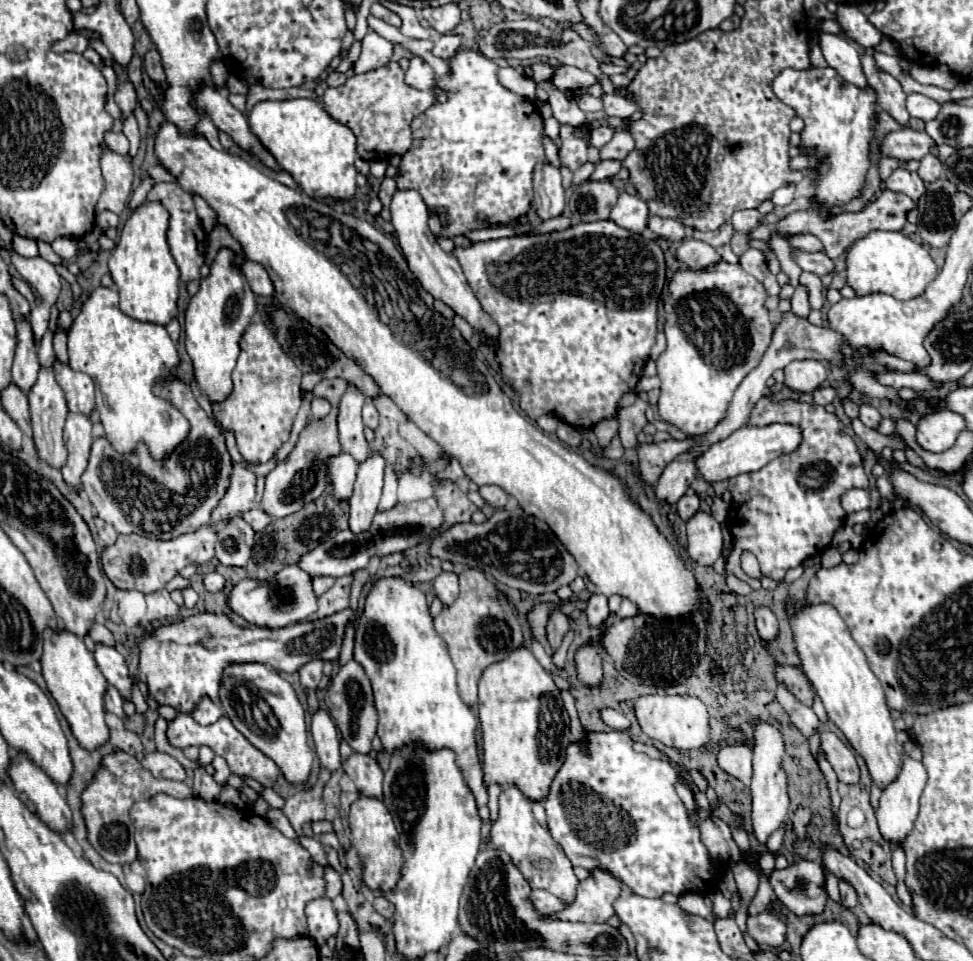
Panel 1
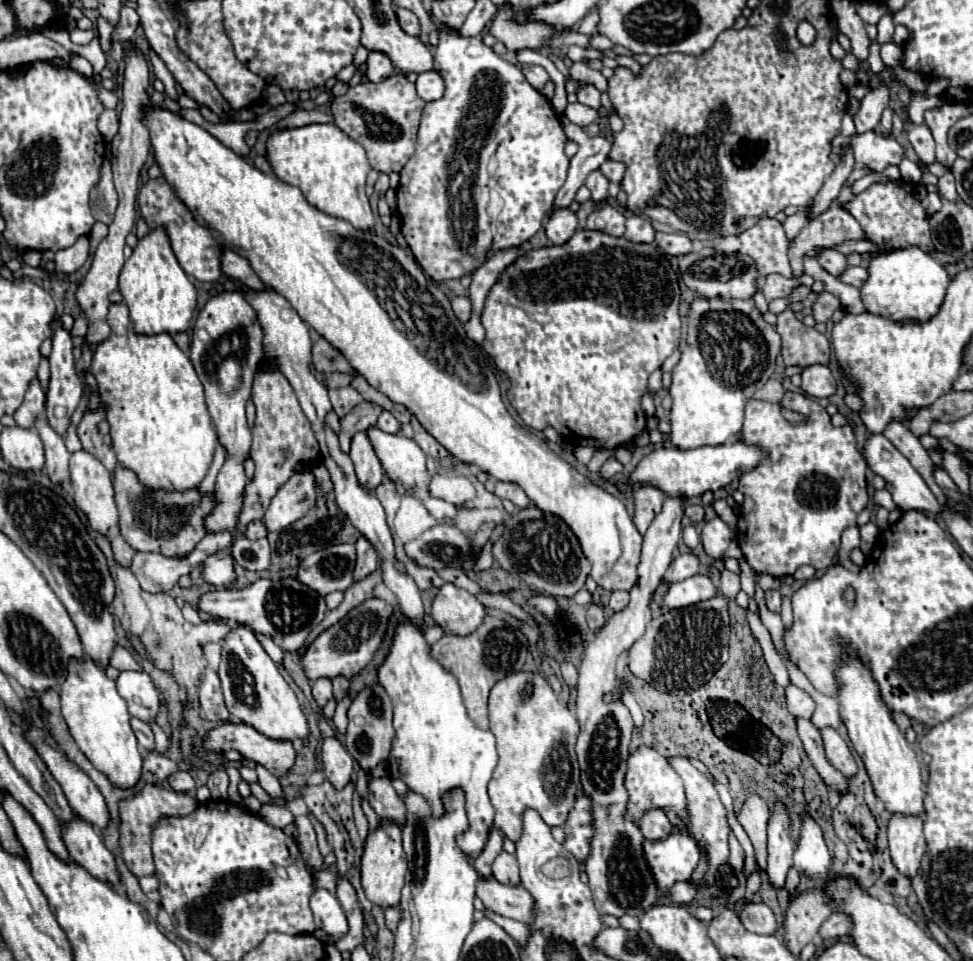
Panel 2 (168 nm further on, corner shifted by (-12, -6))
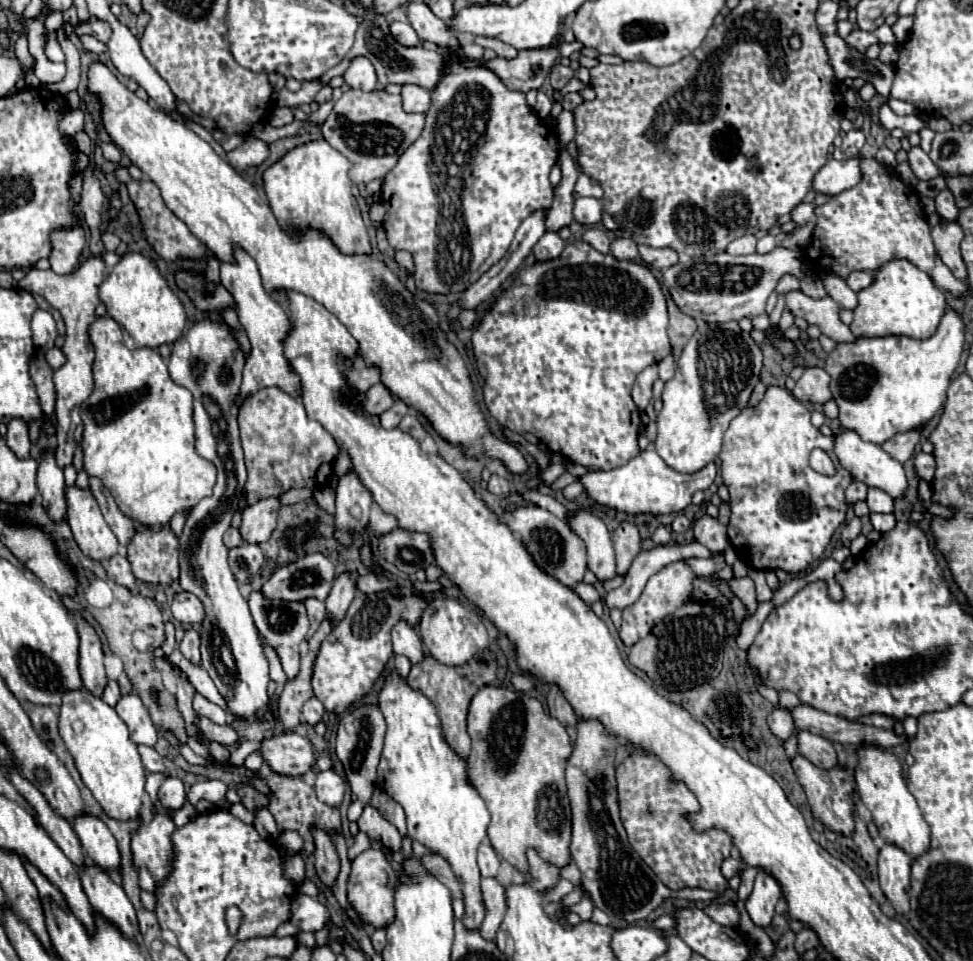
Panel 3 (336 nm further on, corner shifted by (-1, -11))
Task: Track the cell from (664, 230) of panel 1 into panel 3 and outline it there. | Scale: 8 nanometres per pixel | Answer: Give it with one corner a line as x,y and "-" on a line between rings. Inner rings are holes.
639,246
639,256
645,266
655,268
655,270
665,270
665,268
677,264
677,252
673,252
671,248

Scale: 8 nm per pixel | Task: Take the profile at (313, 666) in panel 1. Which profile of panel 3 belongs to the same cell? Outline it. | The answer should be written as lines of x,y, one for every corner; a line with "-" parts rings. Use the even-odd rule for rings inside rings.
311,698
311,700
307,700
305,706
303,706
303,720
305,720
307,724
315,726
315,724
323,718
323,712
325,712
323,704
321,704
317,698

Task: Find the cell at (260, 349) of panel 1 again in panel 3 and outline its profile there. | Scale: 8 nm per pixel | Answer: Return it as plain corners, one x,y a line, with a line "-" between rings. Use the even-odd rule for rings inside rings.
263,388
239,408
241,444
247,466
247,504
279,496
289,488
325,488
333,474
337,444
321,424
307,418
305,406
281,388

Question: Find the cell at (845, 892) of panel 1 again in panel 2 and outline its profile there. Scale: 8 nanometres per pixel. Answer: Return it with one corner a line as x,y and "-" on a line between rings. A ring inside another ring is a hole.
834,911
820,927
820,935
826,937
842,937
852,931
852,917
844,911

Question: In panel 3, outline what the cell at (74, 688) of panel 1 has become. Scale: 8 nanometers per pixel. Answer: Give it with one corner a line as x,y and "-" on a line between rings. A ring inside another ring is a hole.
85,688
69,692
63,696
59,734
65,740
85,786
93,792
103,812
115,820
137,820
143,806
147,774
137,746
129,740
125,722
117,716
117,712
101,698
85,692

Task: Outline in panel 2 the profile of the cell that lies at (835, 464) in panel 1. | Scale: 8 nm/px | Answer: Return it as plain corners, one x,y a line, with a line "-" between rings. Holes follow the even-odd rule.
788,391
780,403
766,403
754,399
746,403
742,441
756,443
758,447
764,447
764,451
768,451
768,459
764,459
764,463
760,463
756,471
744,473
740,477
738,491
744,493
744,505
740,507
738,515
736,539
744,553
744,559
756,573
772,575
778,579
794,575
794,571
804,565
812,565
818,571
826,571
838,553
842,531
850,525
856,525
856,515
868,503
868,483
866,483
868,465
856,447
852,427
850,425
834,427
830,415
818,401
812,401
804,393
-
780,407
788,407
792,411
806,415
808,423
790,425
782,417

